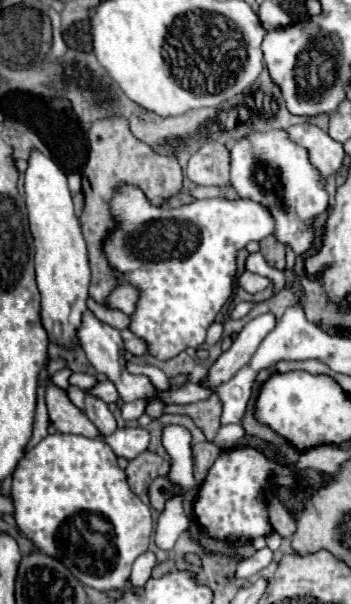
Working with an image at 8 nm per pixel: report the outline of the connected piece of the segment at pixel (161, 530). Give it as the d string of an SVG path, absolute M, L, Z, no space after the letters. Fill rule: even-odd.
M176 496L172 500L168 500L164 512L158 518L158 526L156 526L156 546L160 548L172 548L174 542L178 540L178 536L188 530L190 520L186 518L186 512L182 508L182 498Z

